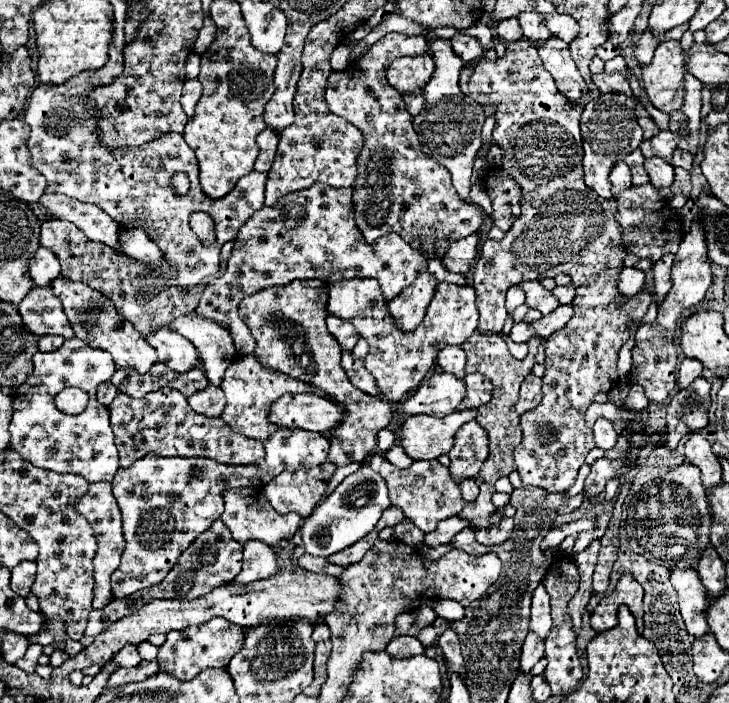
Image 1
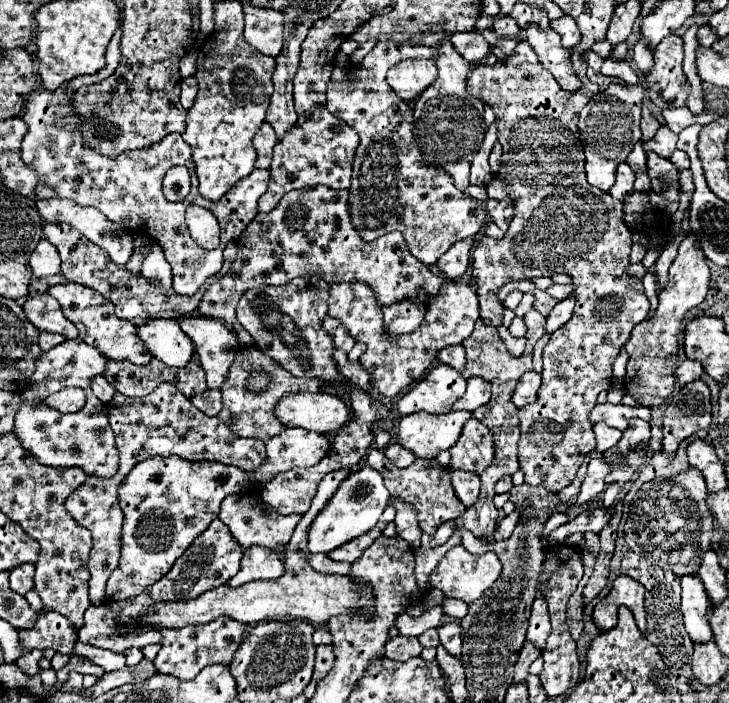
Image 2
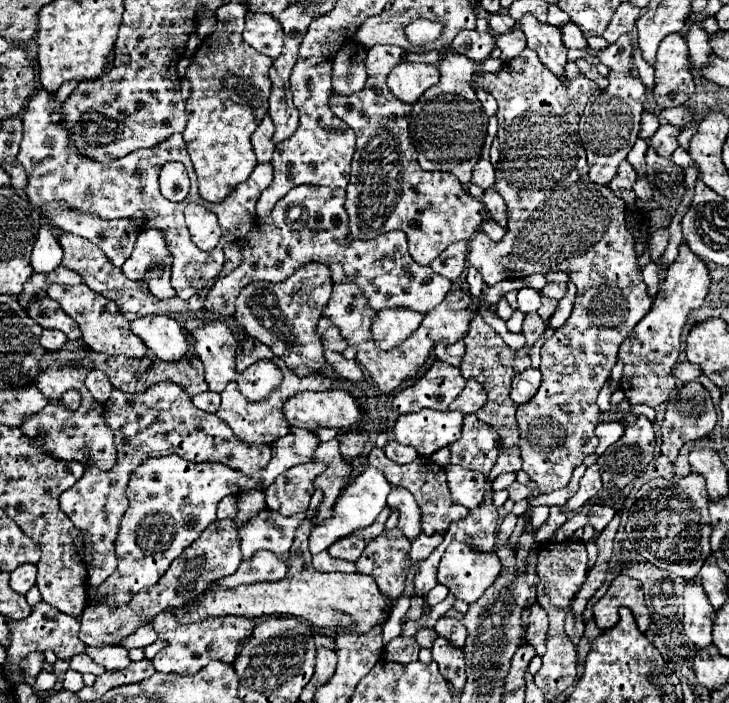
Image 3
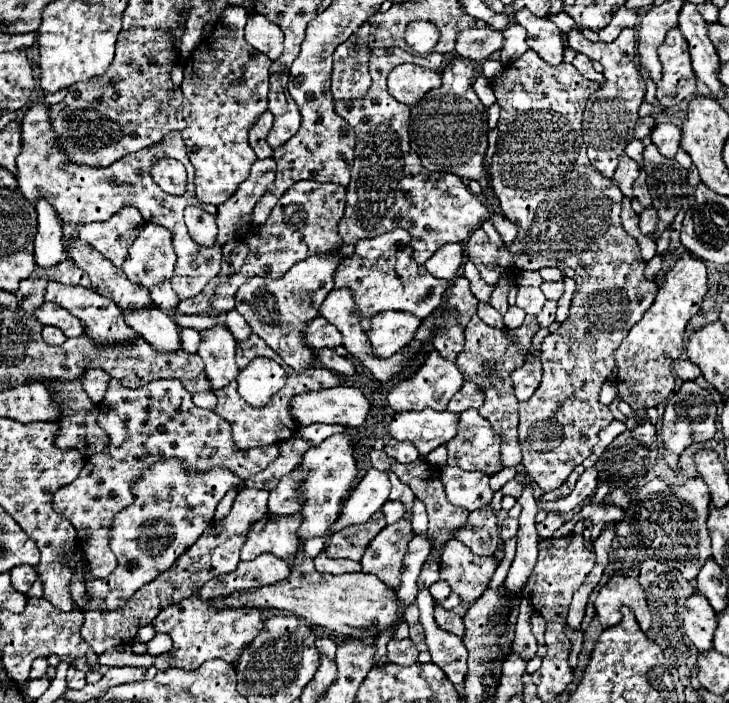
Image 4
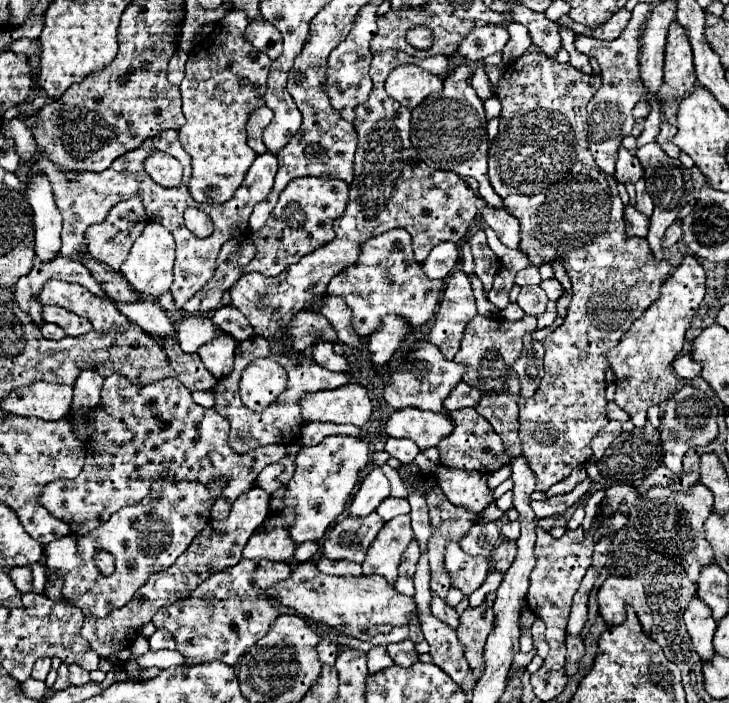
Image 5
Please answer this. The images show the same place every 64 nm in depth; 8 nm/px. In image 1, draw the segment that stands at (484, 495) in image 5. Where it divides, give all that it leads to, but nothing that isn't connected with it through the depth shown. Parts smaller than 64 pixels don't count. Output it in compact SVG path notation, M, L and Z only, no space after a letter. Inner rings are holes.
M462 480L460 482L460 490L462 490L462 498L466 500L466 502L472 502L472 500L476 500L476 496L478 496L478 484L472 480Z

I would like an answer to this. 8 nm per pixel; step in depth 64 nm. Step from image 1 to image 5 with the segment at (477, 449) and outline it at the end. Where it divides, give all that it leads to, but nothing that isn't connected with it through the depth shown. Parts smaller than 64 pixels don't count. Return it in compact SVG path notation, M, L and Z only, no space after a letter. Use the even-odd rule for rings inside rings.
M462 408L462 410L456 410L456 412L446 412L446 414L450 414L456 428L454 428L454 432L450 436L446 436L438 444L440 456L442 456L440 464L490 474L490 472L502 468L502 466L506 466L510 462L510 458L504 452L500 436L496 432L492 432L492 426L488 424L488 420L484 420L474 408Z

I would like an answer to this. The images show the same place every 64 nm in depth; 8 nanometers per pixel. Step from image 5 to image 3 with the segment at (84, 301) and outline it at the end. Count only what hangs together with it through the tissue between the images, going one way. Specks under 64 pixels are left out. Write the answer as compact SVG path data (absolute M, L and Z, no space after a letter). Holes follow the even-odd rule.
M52 284L48 288L48 296L52 300L56 300L70 318L76 320L76 324L82 332L82 340L90 350L104 352L104 354L110 354L110 356L124 354L128 358L144 358L146 356L148 348L144 348L142 340L132 332L126 316L116 308L116 304L112 300L104 298L102 294L96 294L86 284L78 284L78 286Z

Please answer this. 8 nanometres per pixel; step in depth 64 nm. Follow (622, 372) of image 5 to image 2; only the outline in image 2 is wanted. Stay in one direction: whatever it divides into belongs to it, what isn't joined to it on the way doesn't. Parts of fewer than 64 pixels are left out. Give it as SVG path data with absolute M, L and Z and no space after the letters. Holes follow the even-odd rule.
M688 234L680 246L678 256L670 266L670 280L668 286L658 294L658 310L654 318L646 318L640 322L626 344L630 354L628 372L626 372L626 392L640 400L644 406L660 406L674 390L674 370L678 358L678 334L682 328L684 314L698 306L710 288L710 270L706 264L704 252L700 252L700 244L696 244L696 234Z

